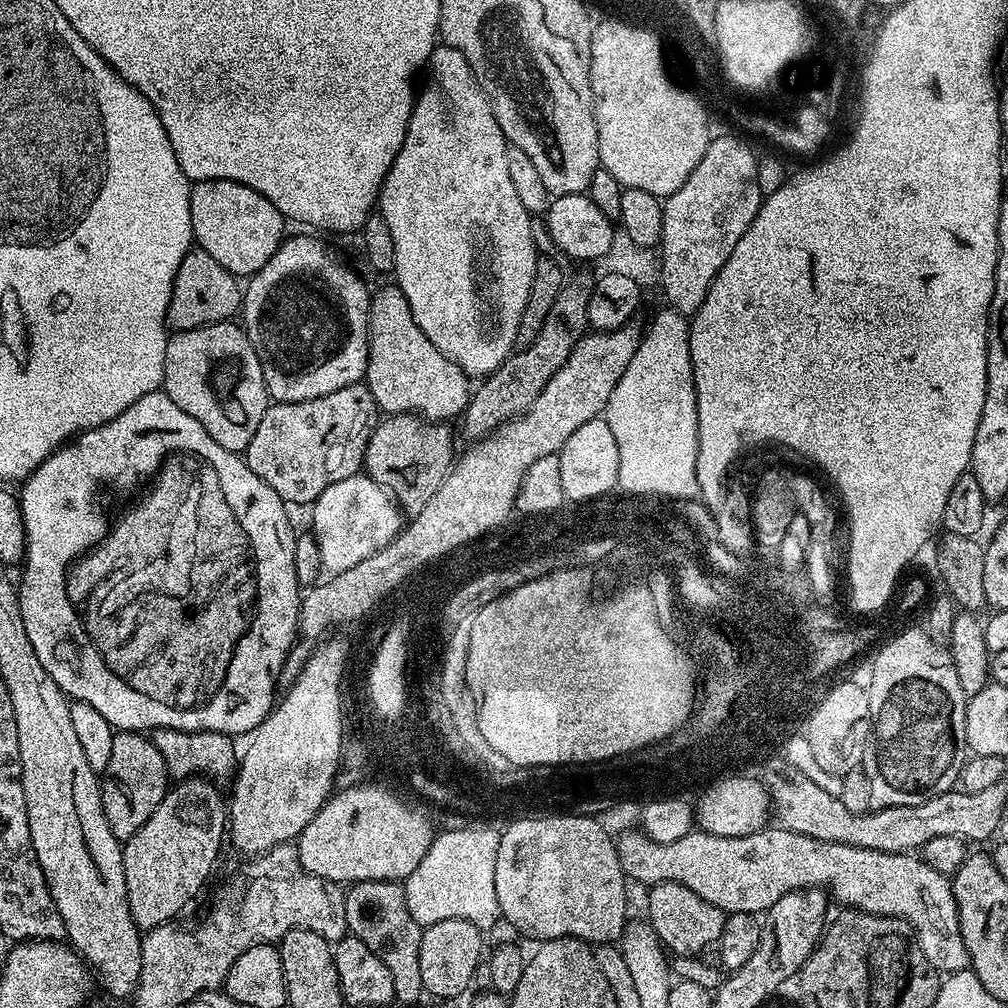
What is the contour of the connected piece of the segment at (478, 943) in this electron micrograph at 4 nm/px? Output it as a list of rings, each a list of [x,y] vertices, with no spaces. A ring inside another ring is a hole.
[[[447,919],[429,924],[424,928],[419,947],[422,990],[438,998],[452,998],[460,995],[472,984],[473,972],[481,963],[482,932],[465,919]]]

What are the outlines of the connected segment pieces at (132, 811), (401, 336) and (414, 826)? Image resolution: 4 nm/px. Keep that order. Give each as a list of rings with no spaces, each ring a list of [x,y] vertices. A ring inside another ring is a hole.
[[[116,732],[114,746],[110,749],[110,766],[102,773],[100,780],[100,797],[106,814],[106,822],[110,822],[110,830],[122,842],[130,839],[142,826],[146,826],[146,818],[158,810],[162,798],[168,793],[170,777],[166,770],[166,762],[162,762],[162,754],[158,754],[158,746],[147,735],[138,732]]]
[[[388,282],[380,289],[373,291],[368,306],[368,371],[366,383],[370,394],[374,394],[377,409],[384,414],[410,412],[425,420],[452,422],[452,419],[463,417],[472,398],[473,389],[468,388],[470,377],[454,362],[446,359],[430,342],[430,338],[422,332],[422,326],[414,322],[414,314],[410,310],[410,302],[406,302],[406,294],[395,282]]]
[[[367,782],[355,787],[341,787],[333,791],[328,800],[314,814],[314,818],[302,830],[295,841],[300,864],[310,874],[341,886],[351,886],[367,880],[395,880],[403,882],[426,858],[434,839],[432,824],[416,808],[411,808],[400,796],[388,788],[379,788],[379,783]]]

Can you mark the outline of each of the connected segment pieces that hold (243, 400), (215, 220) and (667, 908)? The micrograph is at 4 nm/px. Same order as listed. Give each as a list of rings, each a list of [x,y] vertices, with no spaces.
[[[236,322],[204,324],[201,328],[186,330],[185,332],[173,331],[171,335],[169,335],[168,345],[166,346],[166,362],[164,363],[164,382],[162,390],[172,399],[174,406],[186,410],[186,414],[190,414],[190,418],[194,418],[194,422],[198,422],[202,426],[202,430],[206,430],[206,434],[210,434],[210,438],[214,438],[214,442],[218,442],[218,446],[222,446],[226,450],[237,454],[243,454],[250,446],[250,438],[254,438],[254,430],[258,430],[258,422],[262,422],[262,414],[268,409],[270,403],[268,387],[262,374],[262,362],[250,342],[248,333]]]
[[[233,180],[195,181],[190,194],[190,222],[193,241],[237,278],[250,278],[262,270],[286,239],[286,221],[274,202]]]
[[[662,882],[661,884],[653,884],[647,889],[648,892],[648,916],[647,923],[651,925],[653,931],[656,932],[660,943],[669,953],[676,956],[693,956],[703,953],[703,948],[708,948],[719,941],[722,934],[722,926],[726,913],[718,906],[714,906],[710,902],[706,902],[706,898],[698,898],[698,894],[694,894],[694,890],[690,890],[686,886],[682,886],[678,882]]]

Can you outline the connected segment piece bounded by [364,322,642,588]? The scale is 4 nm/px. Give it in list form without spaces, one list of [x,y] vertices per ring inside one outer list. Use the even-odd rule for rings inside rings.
[[[636,322],[623,324],[612,332],[589,331],[574,346],[570,358],[562,362],[562,370],[546,382],[542,394],[534,398],[534,402],[527,408],[523,416],[515,416],[507,420],[501,428],[496,429],[483,440],[473,443],[464,453],[459,453],[458,459],[453,463],[452,471],[438,486],[438,494],[422,506],[422,510],[411,517],[412,525],[405,527],[400,535],[385,546],[383,555],[376,556],[376,564],[372,568],[364,568],[364,572],[380,572],[384,564],[384,588],[392,588],[396,580],[400,580],[402,574],[413,566],[421,564],[421,561],[428,560],[428,556],[438,556],[444,549],[454,546],[462,546],[480,540],[481,537],[489,535],[493,530],[499,529],[499,524],[506,521],[513,515],[516,507],[516,495],[520,492],[522,478],[538,458],[546,458],[559,453],[561,446],[578,430],[578,426],[586,426],[586,422],[597,419],[603,413],[606,405],[610,402],[610,394],[614,394],[614,386],[618,386],[618,378],[626,374],[626,366],[630,366],[630,358],[634,358],[634,350],[638,350],[642,335],[641,325]]]

